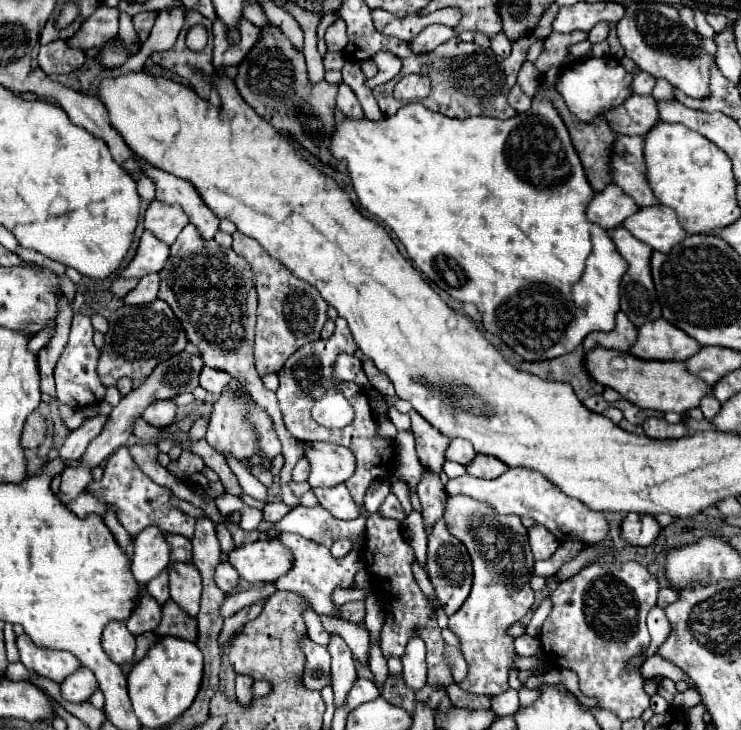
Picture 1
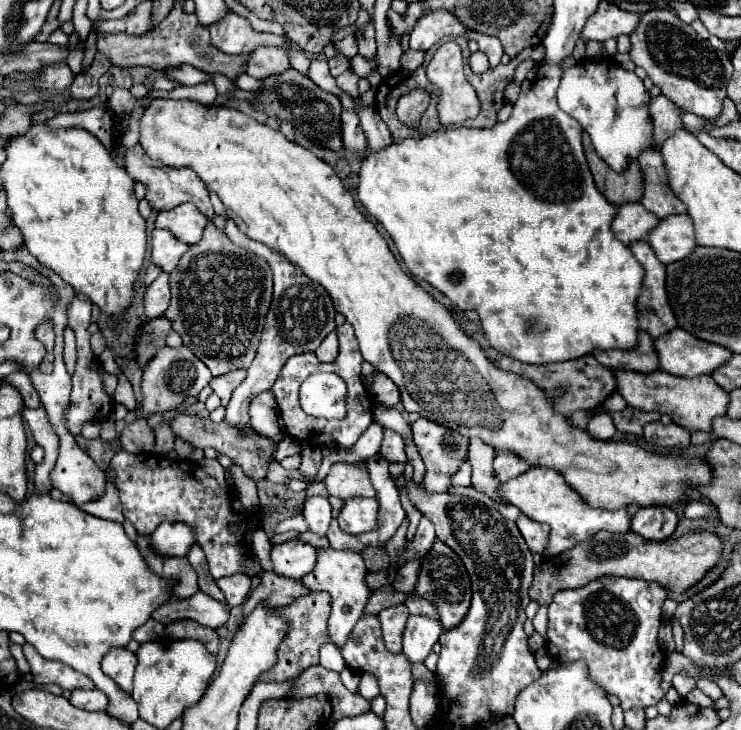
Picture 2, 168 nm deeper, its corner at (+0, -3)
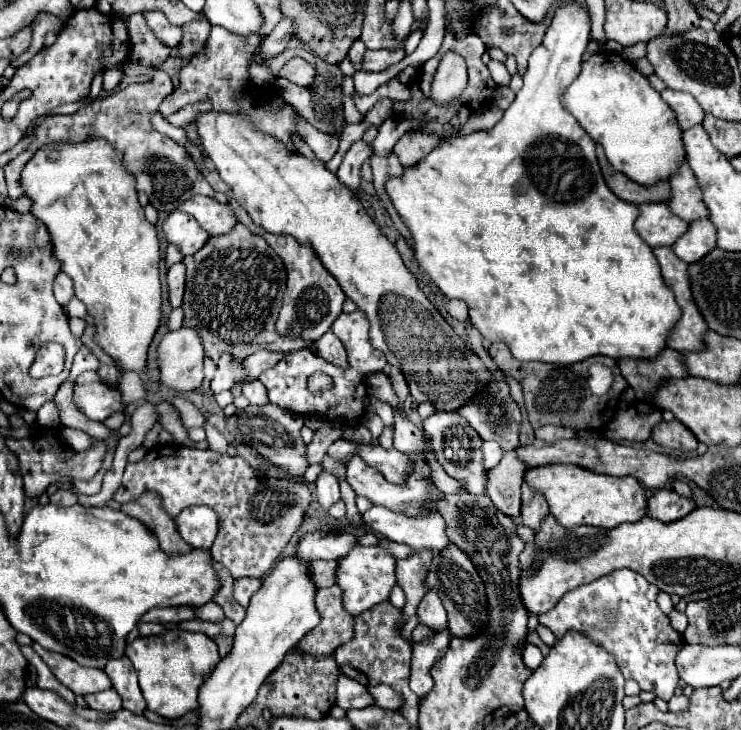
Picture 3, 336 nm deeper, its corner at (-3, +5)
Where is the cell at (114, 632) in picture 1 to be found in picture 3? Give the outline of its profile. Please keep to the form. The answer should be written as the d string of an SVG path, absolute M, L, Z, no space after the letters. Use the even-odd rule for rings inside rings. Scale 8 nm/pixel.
M122 655L118 659L110 659L106 663L104 671L108 673L108 677L112 681L112 687L122 697L124 709L128 709L132 713L142 713L146 709L146 701L144 701L142 691L138 687L136 671L134 671L130 659L126 655Z

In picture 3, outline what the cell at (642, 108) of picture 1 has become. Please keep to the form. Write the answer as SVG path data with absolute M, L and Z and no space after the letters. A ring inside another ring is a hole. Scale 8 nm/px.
M664 89L662 93L662 99L670 105L670 109L676 113L676 119L678 119L678 127L682 131L694 127L694 125L700 125L702 119L704 119L704 109L696 103L696 99L688 93L680 93L680 91L674 91L674 89Z

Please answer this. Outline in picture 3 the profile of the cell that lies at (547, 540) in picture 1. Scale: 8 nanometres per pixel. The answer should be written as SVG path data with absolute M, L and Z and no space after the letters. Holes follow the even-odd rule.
M522 487L522 509L520 509L520 521L522 525L530 527L532 531L540 531L542 519L548 517L548 505L540 495L532 495L528 487Z

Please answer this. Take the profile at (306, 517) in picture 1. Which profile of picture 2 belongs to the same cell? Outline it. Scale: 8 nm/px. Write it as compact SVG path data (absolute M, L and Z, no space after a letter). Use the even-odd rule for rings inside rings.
M309 497L303 507L303 517L313 533L325 535L331 523L331 505L327 497Z

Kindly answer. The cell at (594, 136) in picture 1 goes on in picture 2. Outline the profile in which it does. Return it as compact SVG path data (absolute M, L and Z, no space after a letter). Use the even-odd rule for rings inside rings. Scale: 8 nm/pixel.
M583 133L583 147L585 147L585 155L589 161L595 185L607 197L609 203L621 205L629 201L641 201L641 169L637 167L637 161L633 161L623 173L615 173L595 153L587 133Z

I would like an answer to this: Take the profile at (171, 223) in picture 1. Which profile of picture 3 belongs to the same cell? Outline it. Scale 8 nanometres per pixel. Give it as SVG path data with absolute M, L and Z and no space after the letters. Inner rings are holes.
M204 195L190 197L178 207L178 211L192 215L198 225L210 235L228 233L230 227L234 227L236 223L236 217L232 215L232 209L228 205L220 205L216 199Z

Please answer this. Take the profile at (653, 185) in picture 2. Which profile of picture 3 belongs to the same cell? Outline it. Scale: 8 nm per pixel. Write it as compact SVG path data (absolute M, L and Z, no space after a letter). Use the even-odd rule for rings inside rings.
M682 163L678 173L674 173L668 179L668 183L670 183L670 199L666 201L666 205L670 207L674 215L684 219L686 223L700 219L700 217L708 217L708 209L702 203L700 187L688 163Z

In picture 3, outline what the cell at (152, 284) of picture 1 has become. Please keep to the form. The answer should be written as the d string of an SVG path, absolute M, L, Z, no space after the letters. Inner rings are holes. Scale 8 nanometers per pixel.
M176 263L168 269L166 273L166 283L168 283L168 299L172 307L180 307L182 295L184 295L184 273L186 267L184 263Z

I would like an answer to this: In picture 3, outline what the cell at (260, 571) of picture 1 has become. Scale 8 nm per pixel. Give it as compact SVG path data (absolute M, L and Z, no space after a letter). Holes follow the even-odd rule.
M306 533L294 549L294 555L304 563L312 563L318 559L330 561L346 555L350 547L356 545L356 537L352 533Z

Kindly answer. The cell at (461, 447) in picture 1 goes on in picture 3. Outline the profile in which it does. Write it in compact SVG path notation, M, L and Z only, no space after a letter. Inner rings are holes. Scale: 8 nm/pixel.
M508 451L502 461L488 471L486 495L492 499L498 511L520 517L520 487L524 477L524 463L516 459L516 451Z

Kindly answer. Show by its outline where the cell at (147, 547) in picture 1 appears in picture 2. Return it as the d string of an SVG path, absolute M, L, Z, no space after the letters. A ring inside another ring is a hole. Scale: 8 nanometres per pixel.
M165 521L151 535L151 547L157 549L159 555L169 557L185 557L193 543L197 543L197 535L185 523Z

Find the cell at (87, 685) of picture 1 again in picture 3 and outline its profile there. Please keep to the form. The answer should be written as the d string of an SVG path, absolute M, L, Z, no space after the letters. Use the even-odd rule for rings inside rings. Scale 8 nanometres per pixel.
M110 687L106 691L100 691L100 693L92 693L92 695L84 695L84 701L88 707L92 709L98 709L98 711L118 711L122 707L122 699L118 697L118 693Z

